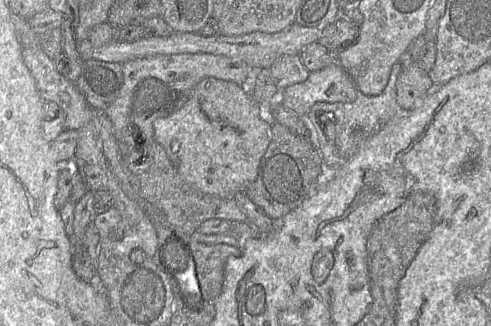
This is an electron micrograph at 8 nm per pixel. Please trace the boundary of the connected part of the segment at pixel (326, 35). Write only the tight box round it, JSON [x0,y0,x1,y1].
[317,17,359,62]

